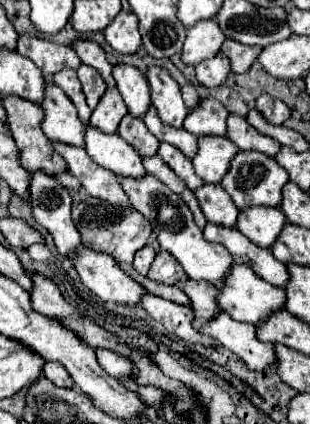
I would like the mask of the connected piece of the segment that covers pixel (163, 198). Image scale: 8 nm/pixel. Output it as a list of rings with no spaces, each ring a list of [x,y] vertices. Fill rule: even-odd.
[[[145,175],[143,179],[129,179],[129,177],[117,177],[123,191],[127,193],[131,205],[151,223],[151,229],[157,235],[157,241],[163,251],[171,253],[181,267],[185,269],[187,277],[193,281],[209,281],[211,285],[223,285],[227,275],[231,273],[231,267],[235,265],[235,259],[227,253],[223,245],[207,243],[203,239],[201,229],[193,221],[193,213],[187,209],[187,205],[177,197],[169,187],[159,183],[153,175]]]

